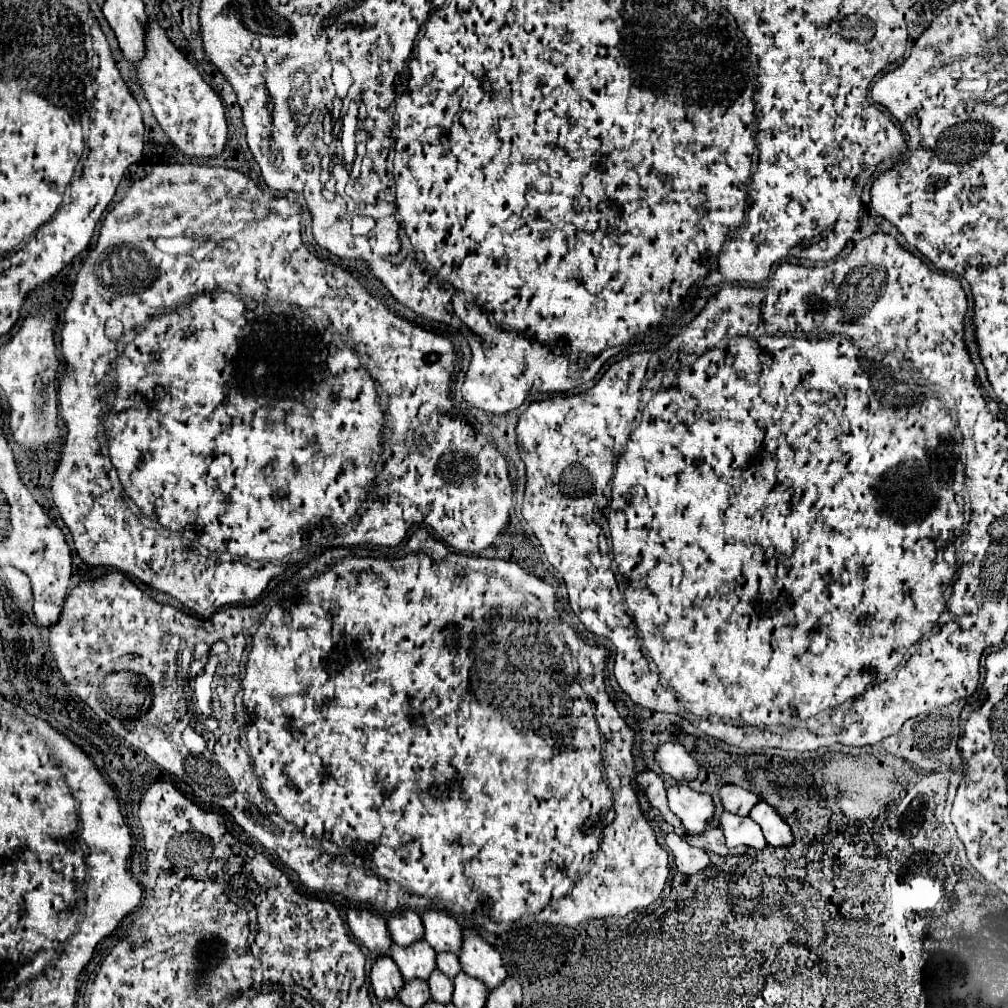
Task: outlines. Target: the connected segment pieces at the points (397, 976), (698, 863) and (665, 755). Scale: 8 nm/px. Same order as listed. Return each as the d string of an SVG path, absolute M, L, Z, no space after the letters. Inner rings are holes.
M389 955L377 957L377 961L371 967L369 979L377 999L395 999L403 985L403 975L399 973L395 961L391 961Z
M675 833L665 835L665 843L675 857L677 871L691 875L691 873L697 873L697 871L701 871L703 867L709 865L709 855L705 851L697 849L697 847L687 845L679 835L675 835Z
M661 743L655 751L655 761L663 769L663 773L671 775L675 781L693 779L699 771L697 761L685 751L681 743Z

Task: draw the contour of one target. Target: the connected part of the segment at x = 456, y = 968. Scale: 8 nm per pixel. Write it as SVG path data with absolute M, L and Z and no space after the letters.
M447 951L437 953L437 967L439 967L449 979L453 979L455 973L461 971L461 965L459 965L459 961L457 961L457 955L455 955L455 953L447 953Z

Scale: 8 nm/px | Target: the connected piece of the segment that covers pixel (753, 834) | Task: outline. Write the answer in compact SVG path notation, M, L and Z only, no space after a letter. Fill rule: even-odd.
M723 811L719 817L719 827L725 835L725 843L727 847L753 847L753 849L765 849L767 841L759 829L759 825L755 825L755 821L751 821L749 817L739 817L733 813Z

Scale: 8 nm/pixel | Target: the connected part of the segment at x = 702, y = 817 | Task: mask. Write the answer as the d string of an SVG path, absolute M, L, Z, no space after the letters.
M671 785L667 789L669 809L681 819L689 835L703 833L707 821L713 817L713 801L705 793L697 793L685 785Z

